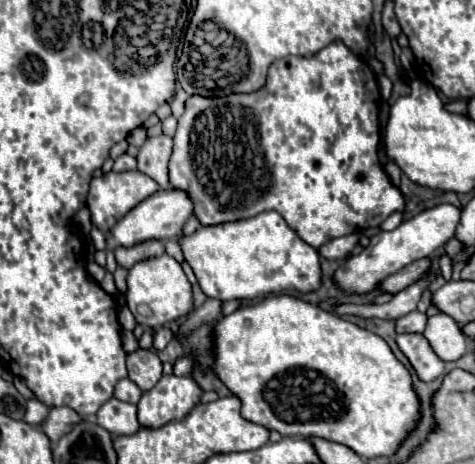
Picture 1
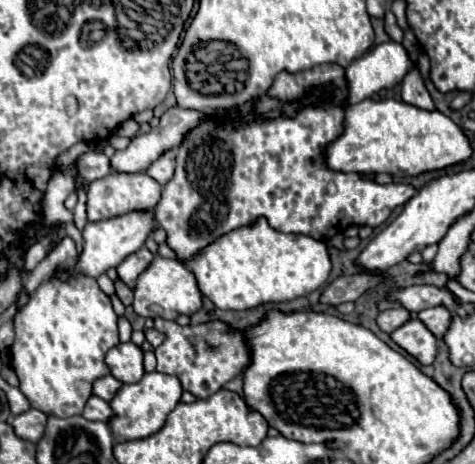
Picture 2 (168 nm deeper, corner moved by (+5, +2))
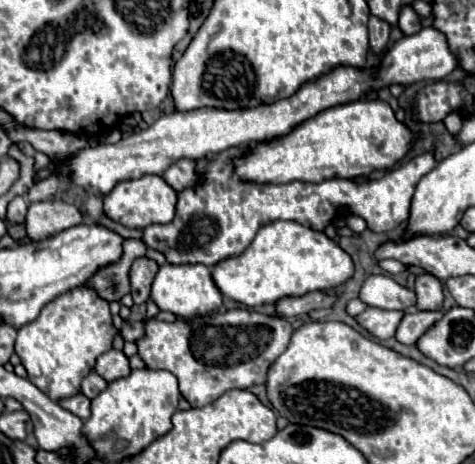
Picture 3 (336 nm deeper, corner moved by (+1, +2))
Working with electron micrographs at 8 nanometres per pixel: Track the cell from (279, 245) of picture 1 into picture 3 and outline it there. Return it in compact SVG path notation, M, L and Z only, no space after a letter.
M273 222L257 232L245 252L221 260L211 270L213 282L225 298L255 308L275 304L285 296L303 296L313 290L335 288L353 274L353 260L323 232L315 232L297 222Z

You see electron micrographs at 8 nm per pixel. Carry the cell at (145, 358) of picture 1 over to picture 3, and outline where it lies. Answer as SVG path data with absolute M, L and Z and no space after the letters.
M109 350L99 356L95 364L95 372L103 376L107 382L115 382L117 378L127 378L131 374L129 358L123 350Z

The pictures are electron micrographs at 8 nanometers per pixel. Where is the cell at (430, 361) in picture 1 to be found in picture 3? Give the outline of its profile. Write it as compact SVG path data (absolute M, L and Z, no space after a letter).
M415 312L415 314L405 314L395 338L401 344L407 346L415 346L417 338L421 338L421 334L425 334L425 330L429 330L429 326L433 326L433 322L437 322L437 318L441 318L443 312Z

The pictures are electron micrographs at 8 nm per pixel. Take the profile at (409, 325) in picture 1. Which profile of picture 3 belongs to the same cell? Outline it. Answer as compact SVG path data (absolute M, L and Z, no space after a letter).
M367 308L363 314L357 316L357 322L377 336L379 340L387 340L395 334L399 322L403 318L403 312L399 310L381 310L381 308Z

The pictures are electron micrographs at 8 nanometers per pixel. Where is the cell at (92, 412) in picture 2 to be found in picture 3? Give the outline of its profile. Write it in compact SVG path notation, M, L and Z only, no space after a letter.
M77 394L73 398L67 398L67 400L61 400L59 402L65 410L73 412L75 416L79 416L81 420L87 420L89 418L89 406L91 406L91 400L85 398L85 394Z

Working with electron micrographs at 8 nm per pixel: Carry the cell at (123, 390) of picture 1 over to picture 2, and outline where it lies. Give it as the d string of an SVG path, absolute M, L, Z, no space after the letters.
M111 374L101 376L101 378L97 378L97 380L93 382L93 394L99 396L99 398L103 398L103 400L113 398L113 394L115 394L119 388L121 388L121 382L119 382L117 378L113 378Z

